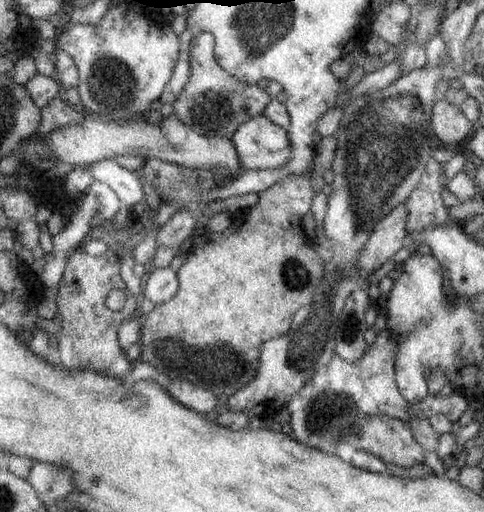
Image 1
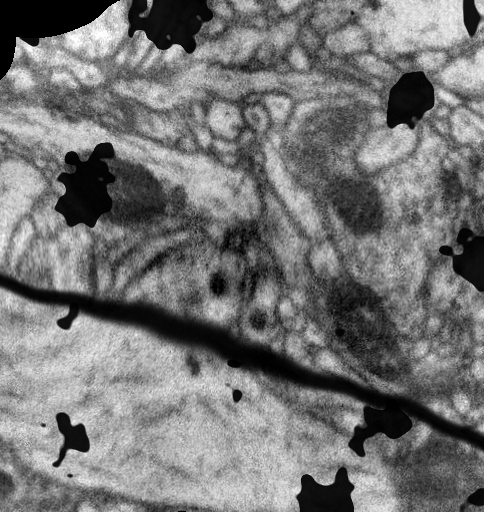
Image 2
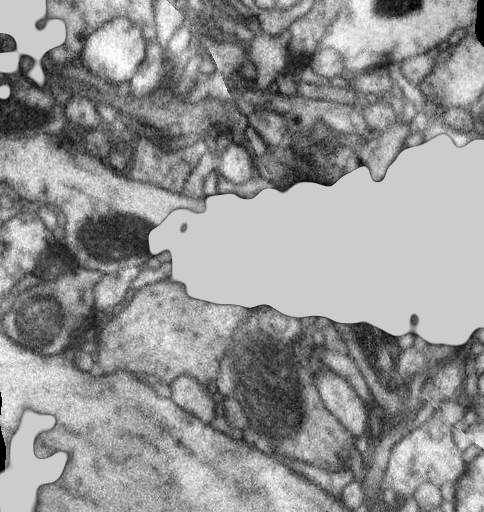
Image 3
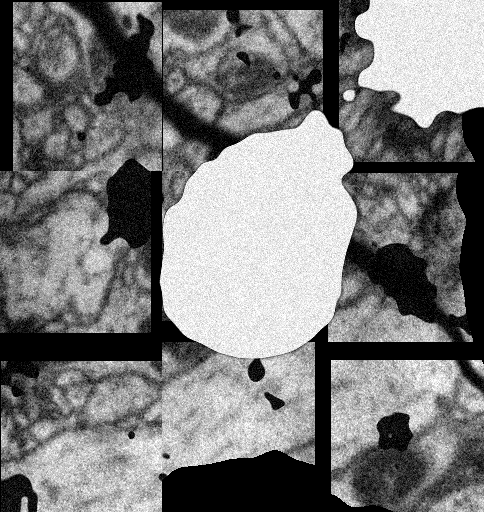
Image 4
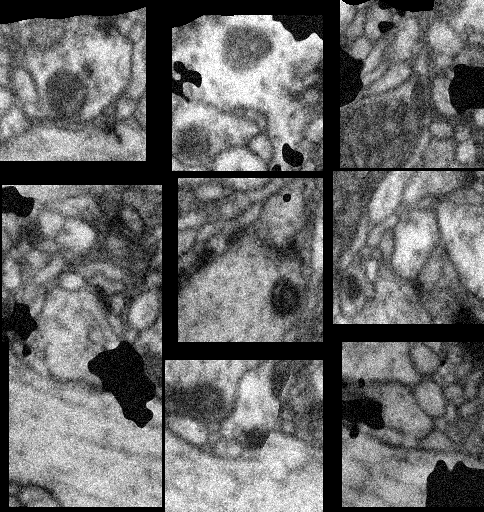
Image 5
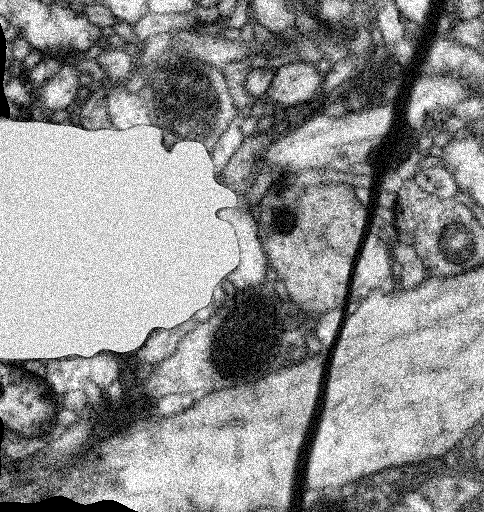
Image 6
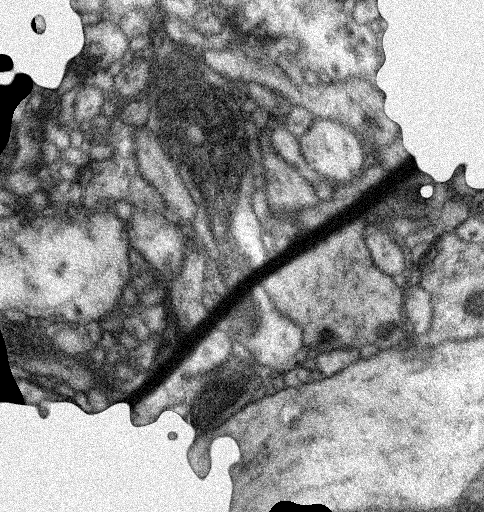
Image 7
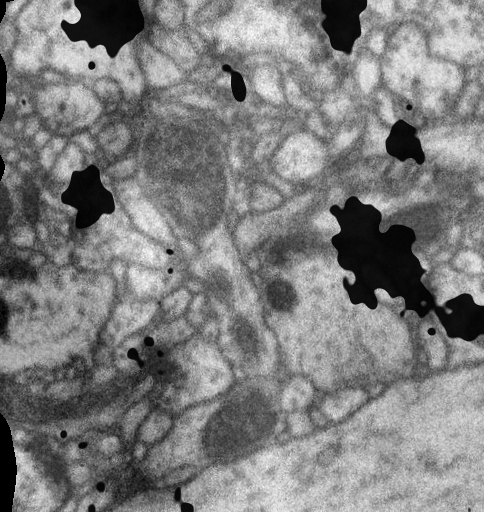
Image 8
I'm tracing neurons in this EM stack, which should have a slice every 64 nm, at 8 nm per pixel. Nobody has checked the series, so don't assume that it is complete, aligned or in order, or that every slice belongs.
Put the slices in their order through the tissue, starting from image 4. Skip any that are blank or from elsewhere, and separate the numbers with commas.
4, 1, 5, 7, 8, 6, 2, 3

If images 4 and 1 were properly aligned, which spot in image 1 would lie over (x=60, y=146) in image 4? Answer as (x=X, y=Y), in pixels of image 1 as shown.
(x=463, y=198)

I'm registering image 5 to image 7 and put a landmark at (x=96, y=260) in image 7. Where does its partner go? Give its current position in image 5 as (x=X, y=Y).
(x=473, y=253)

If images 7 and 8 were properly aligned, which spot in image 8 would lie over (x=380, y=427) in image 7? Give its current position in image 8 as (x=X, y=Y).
(x=393, y=471)

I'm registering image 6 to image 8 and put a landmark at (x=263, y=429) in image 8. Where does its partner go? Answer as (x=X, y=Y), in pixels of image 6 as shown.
(x=260, y=353)

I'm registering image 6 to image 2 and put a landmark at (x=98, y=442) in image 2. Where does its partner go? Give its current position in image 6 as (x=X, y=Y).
(x=395, y=420)

